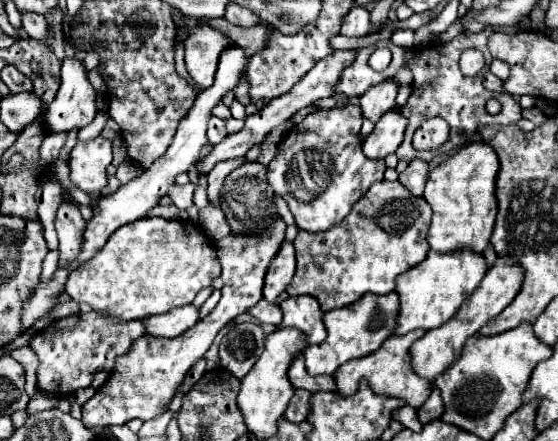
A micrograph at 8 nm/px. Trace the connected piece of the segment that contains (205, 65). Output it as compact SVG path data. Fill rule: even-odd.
M197 21L195 29L191 31L189 39L185 41L185 63L193 79L207 89L213 85L213 73L217 71L219 55L233 47L235 41L227 37L223 31Z

